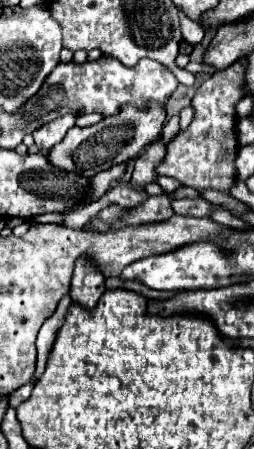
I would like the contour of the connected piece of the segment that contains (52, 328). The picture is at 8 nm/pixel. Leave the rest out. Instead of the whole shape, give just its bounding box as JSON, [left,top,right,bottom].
[32,296,70,382]

